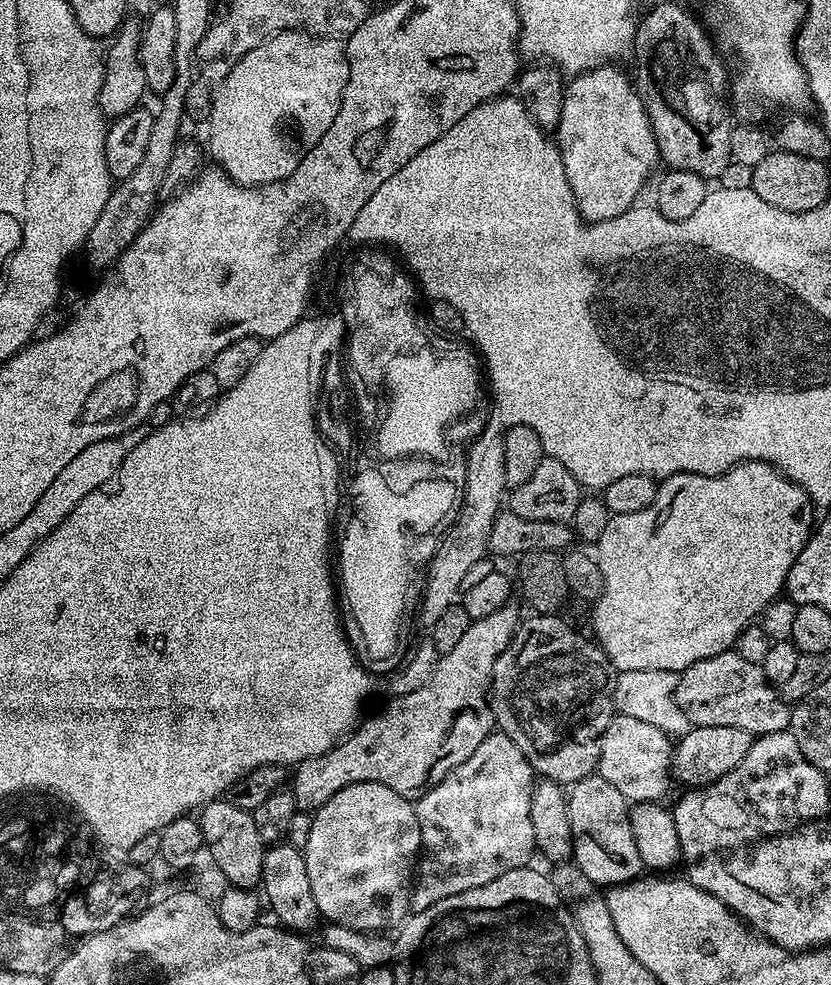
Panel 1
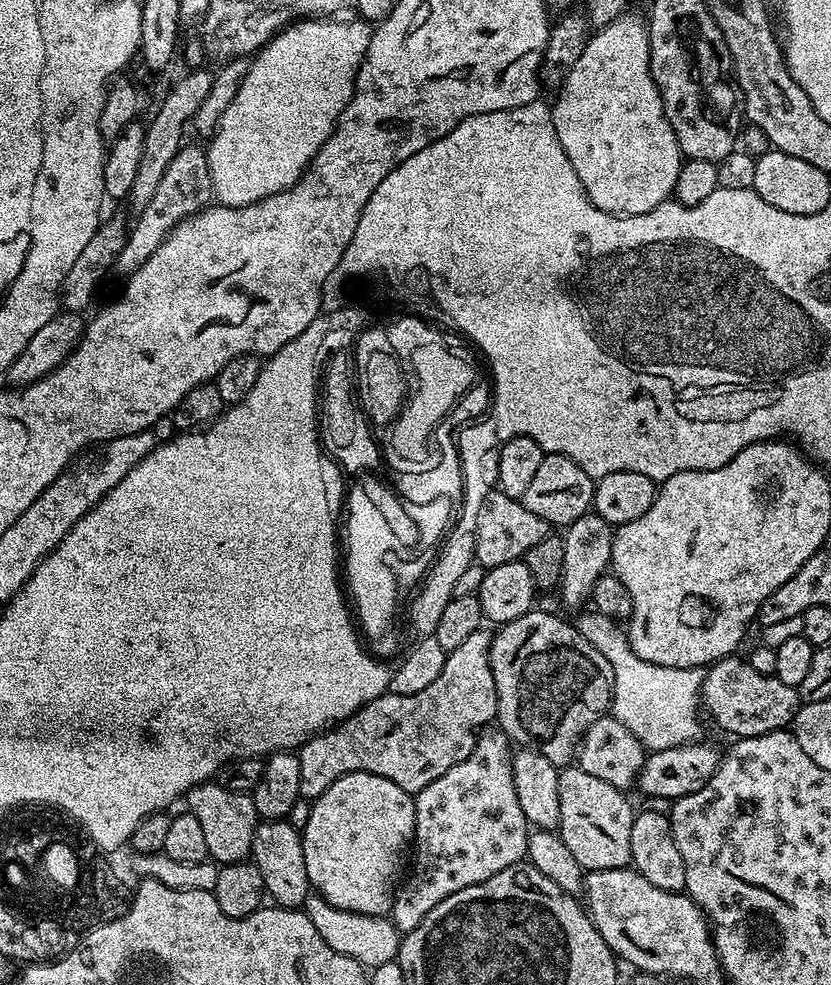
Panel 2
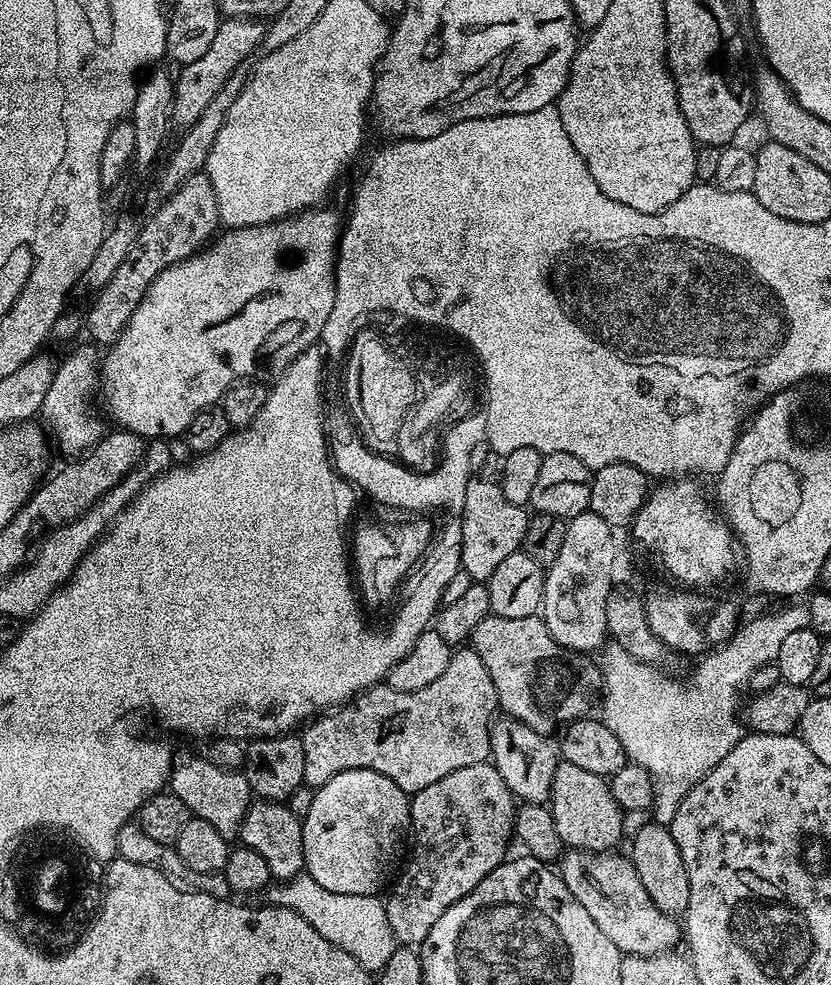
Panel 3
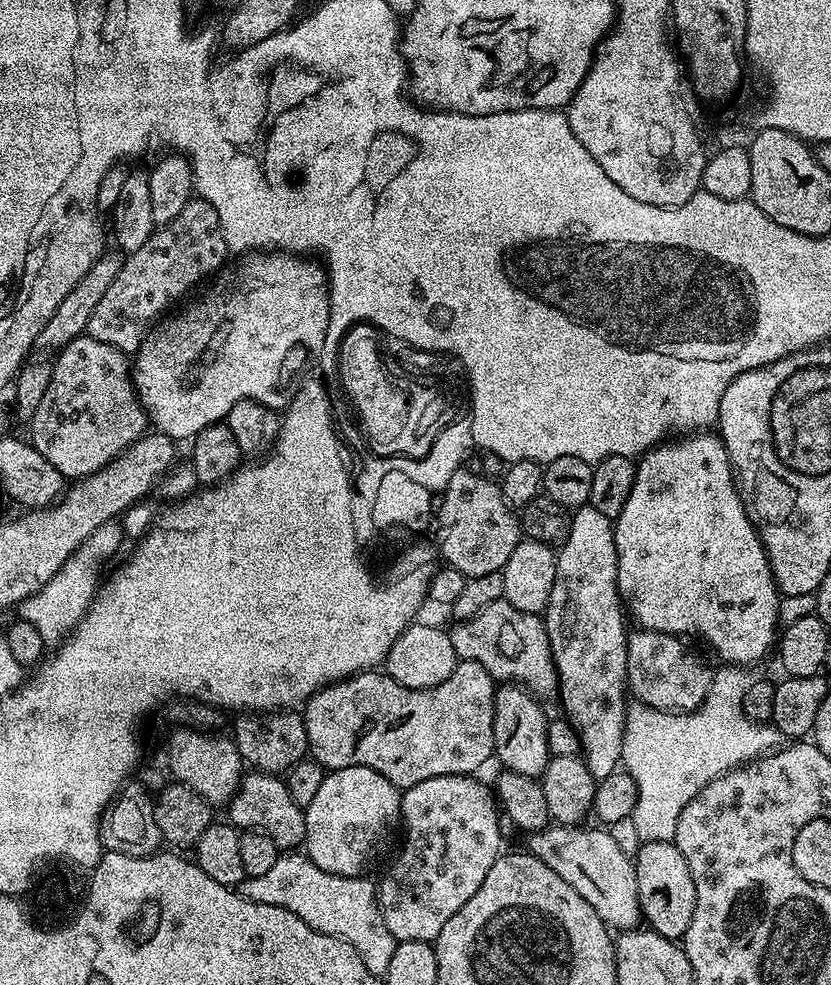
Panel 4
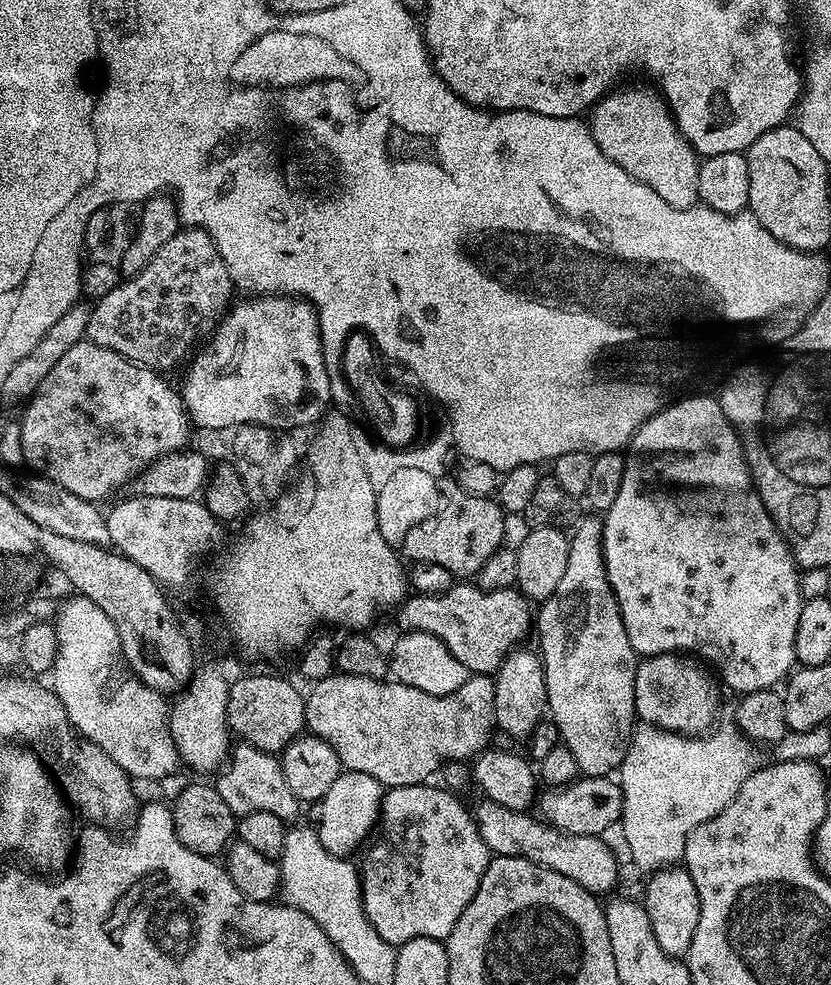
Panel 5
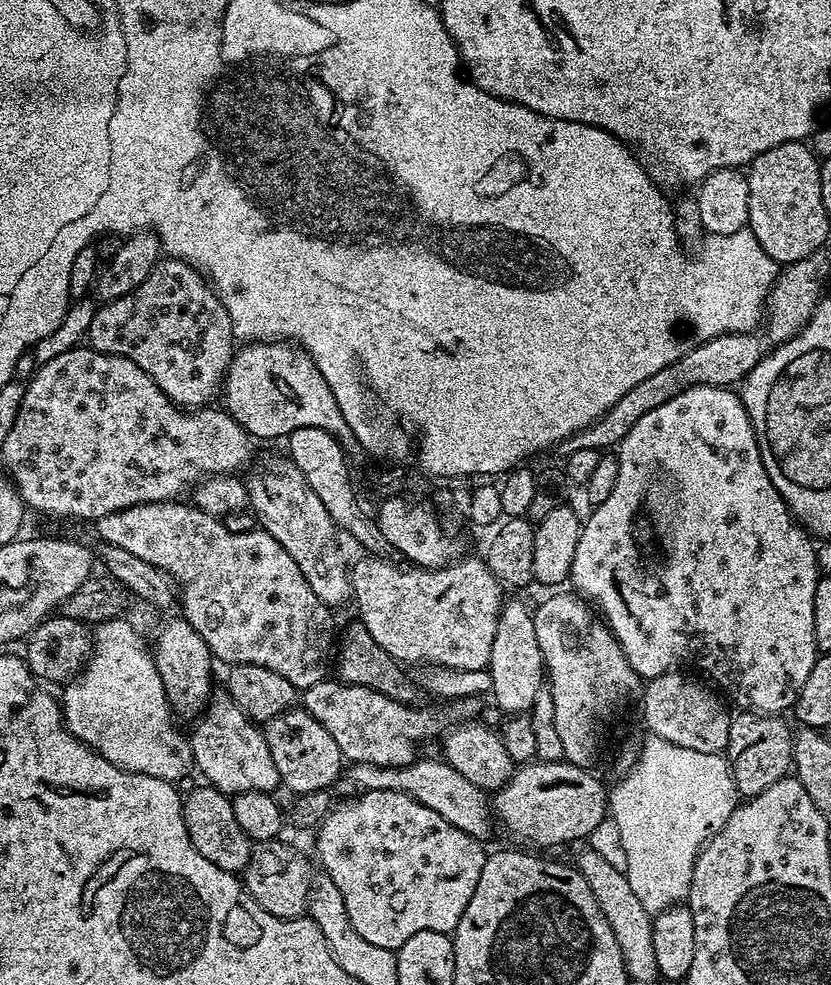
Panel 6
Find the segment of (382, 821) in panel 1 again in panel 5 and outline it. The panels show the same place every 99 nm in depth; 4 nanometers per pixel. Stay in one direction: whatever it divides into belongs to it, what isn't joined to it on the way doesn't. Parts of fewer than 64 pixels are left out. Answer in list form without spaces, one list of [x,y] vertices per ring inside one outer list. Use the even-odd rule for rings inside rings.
[[[341,771],[340,776],[334,778],[334,786],[330,786],[330,790],[326,790],[326,794],[318,801],[320,824],[315,825],[315,830],[322,846],[326,846],[326,850],[334,856],[351,857],[351,852],[369,839],[368,831],[377,827],[381,803],[382,785],[370,778],[370,774]]]

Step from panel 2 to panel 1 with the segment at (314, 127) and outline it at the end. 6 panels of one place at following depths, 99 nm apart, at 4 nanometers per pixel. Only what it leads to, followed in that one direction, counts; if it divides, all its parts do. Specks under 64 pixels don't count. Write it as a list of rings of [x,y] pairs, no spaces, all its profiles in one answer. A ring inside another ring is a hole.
[[[280,32],[271,36],[262,46],[250,50],[230,70],[226,81],[228,97],[224,100],[224,120],[217,119],[208,139],[215,163],[220,171],[225,172],[236,184],[246,188],[257,188],[263,184],[273,184],[285,180],[298,166],[301,153],[284,133],[284,124],[293,124],[300,131],[305,145],[311,146],[330,130],[330,122],[342,106],[342,94],[348,81],[348,57],[341,41],[325,40],[299,32]]]

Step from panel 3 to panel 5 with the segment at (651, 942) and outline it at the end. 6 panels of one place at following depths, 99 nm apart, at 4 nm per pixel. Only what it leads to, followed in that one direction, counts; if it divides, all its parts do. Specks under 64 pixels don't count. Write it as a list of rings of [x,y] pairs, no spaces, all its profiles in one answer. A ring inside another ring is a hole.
[[[480,798],[476,808],[474,804],[474,815],[478,834],[482,834],[482,842],[486,842],[489,853],[497,856],[521,856],[570,878],[570,882],[578,882],[578,886],[593,894],[613,891],[611,888],[615,886],[622,868],[614,854],[610,854],[610,846],[606,846],[606,842],[602,842],[599,836],[566,834],[561,828],[553,828],[535,815],[528,816],[532,814],[527,811],[510,810],[487,798]]]

